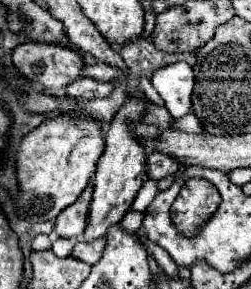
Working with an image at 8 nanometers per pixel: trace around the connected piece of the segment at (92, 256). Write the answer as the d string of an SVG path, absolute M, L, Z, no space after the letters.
M102 237L102 239L96 239L96 241L92 241L92 243L80 241L80 243L76 243L76 247L74 247L74 251L72 251L72 257L82 259L82 261L94 265L94 263L102 257L104 247L106 247L106 239L104 239L104 237Z

